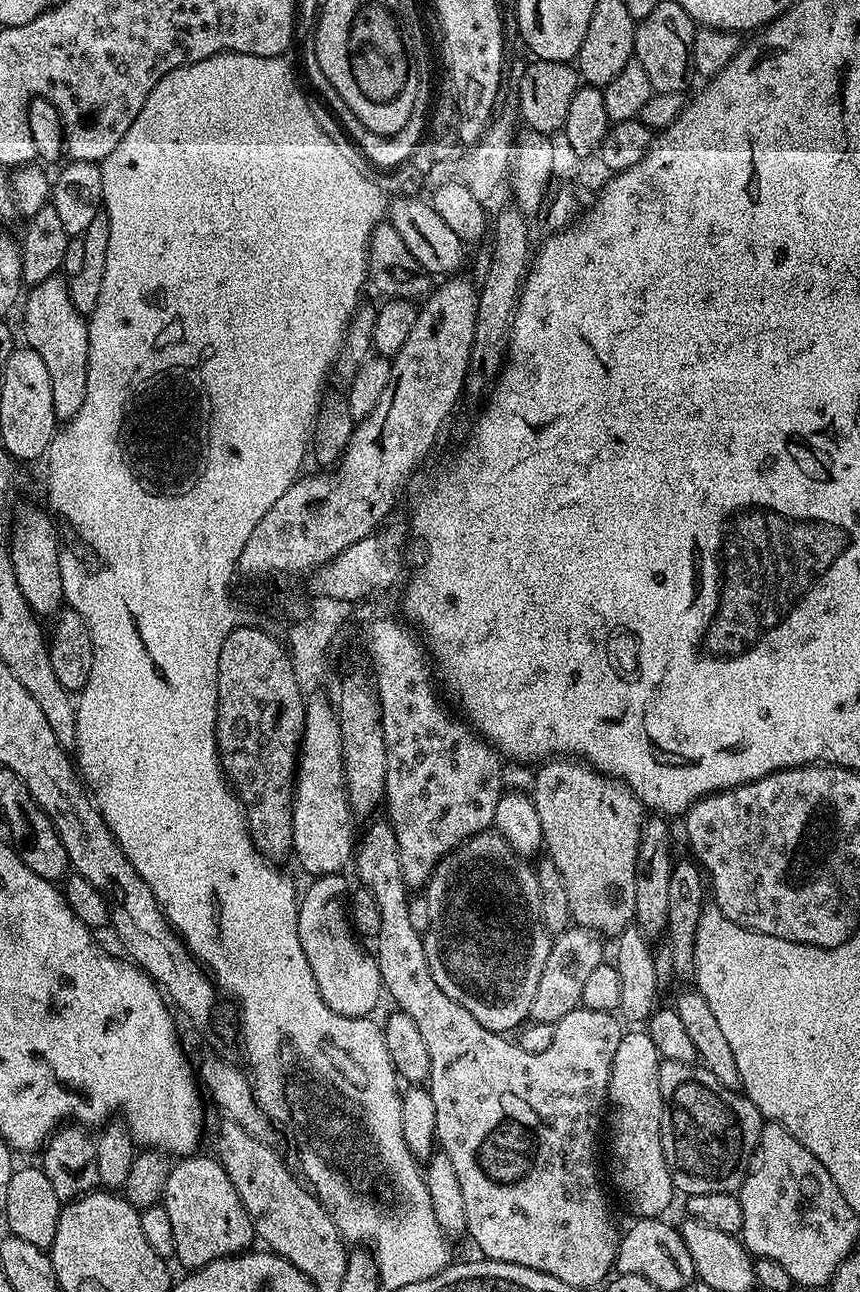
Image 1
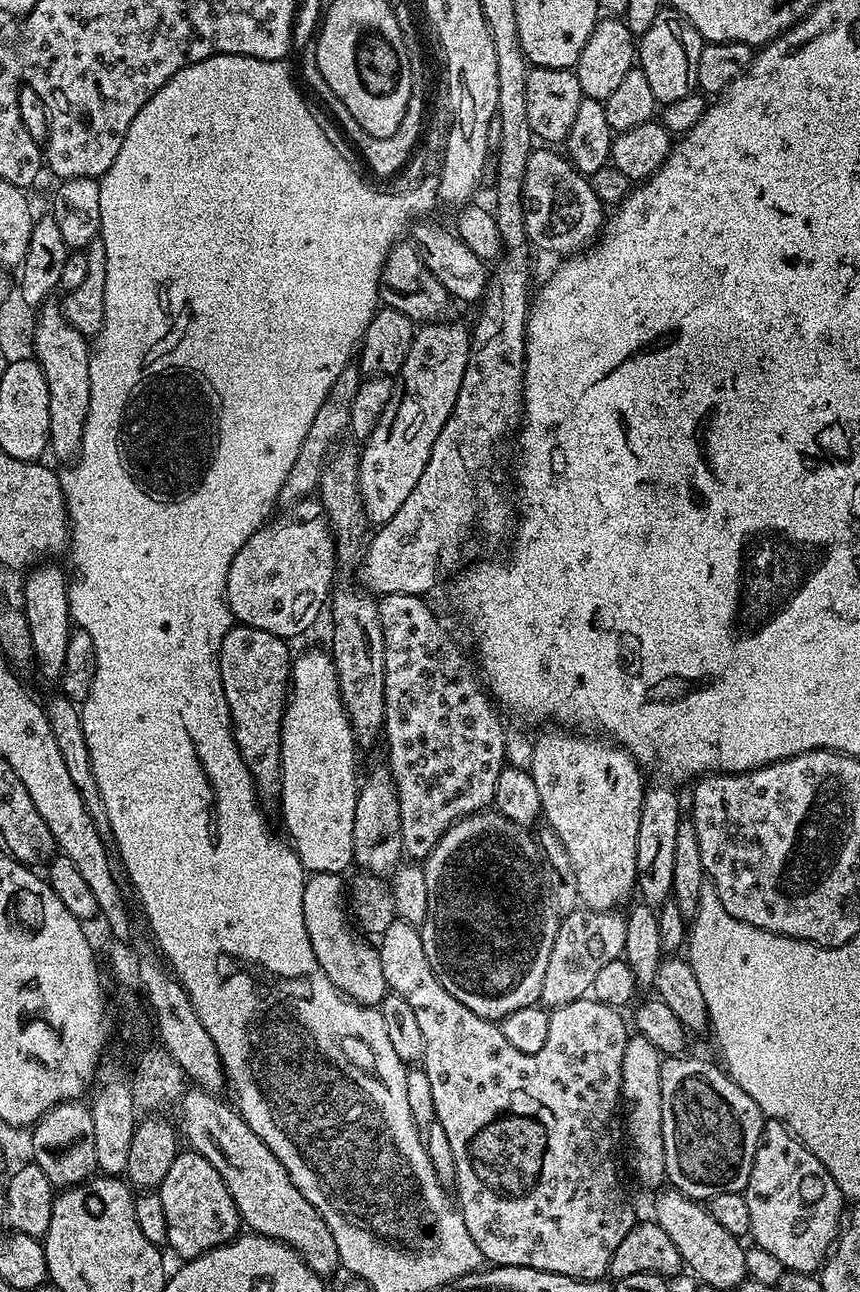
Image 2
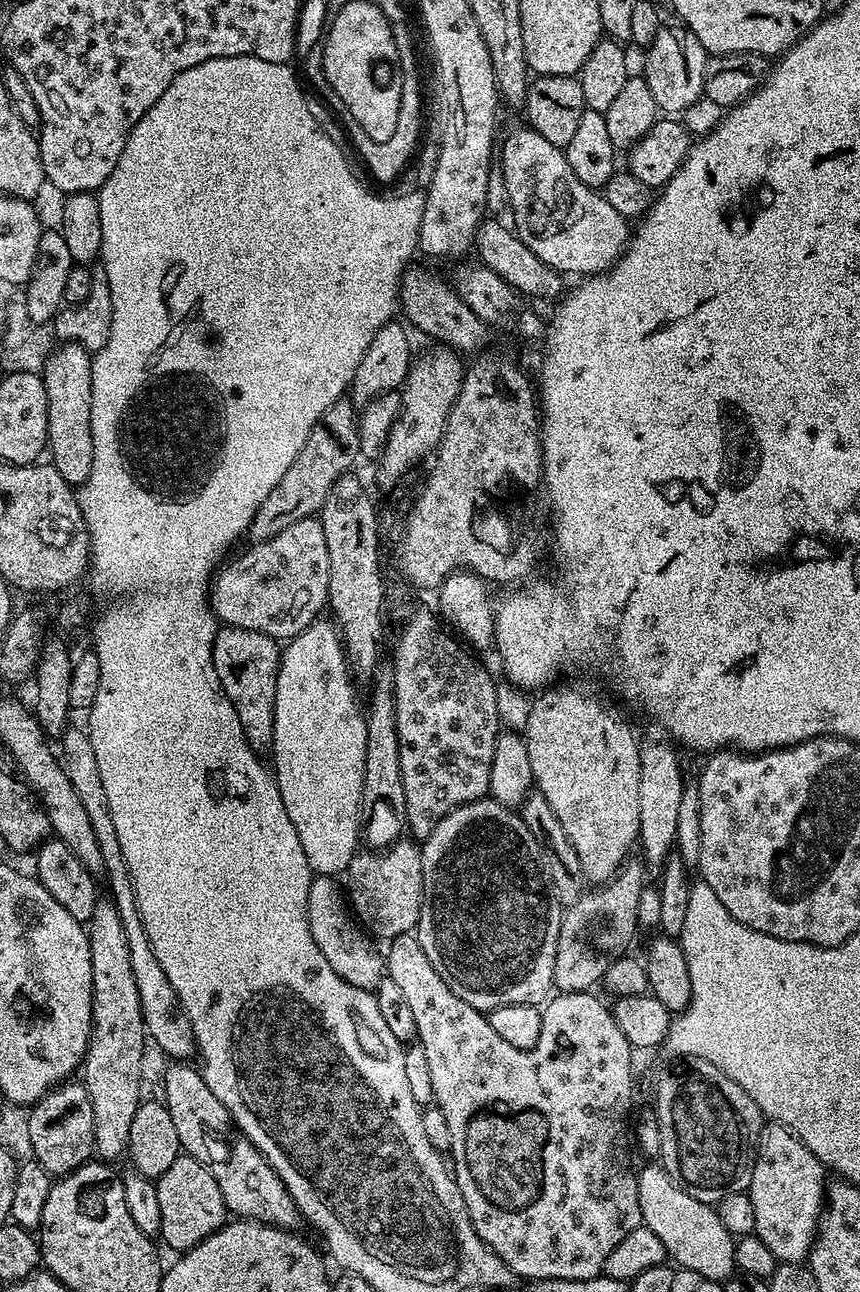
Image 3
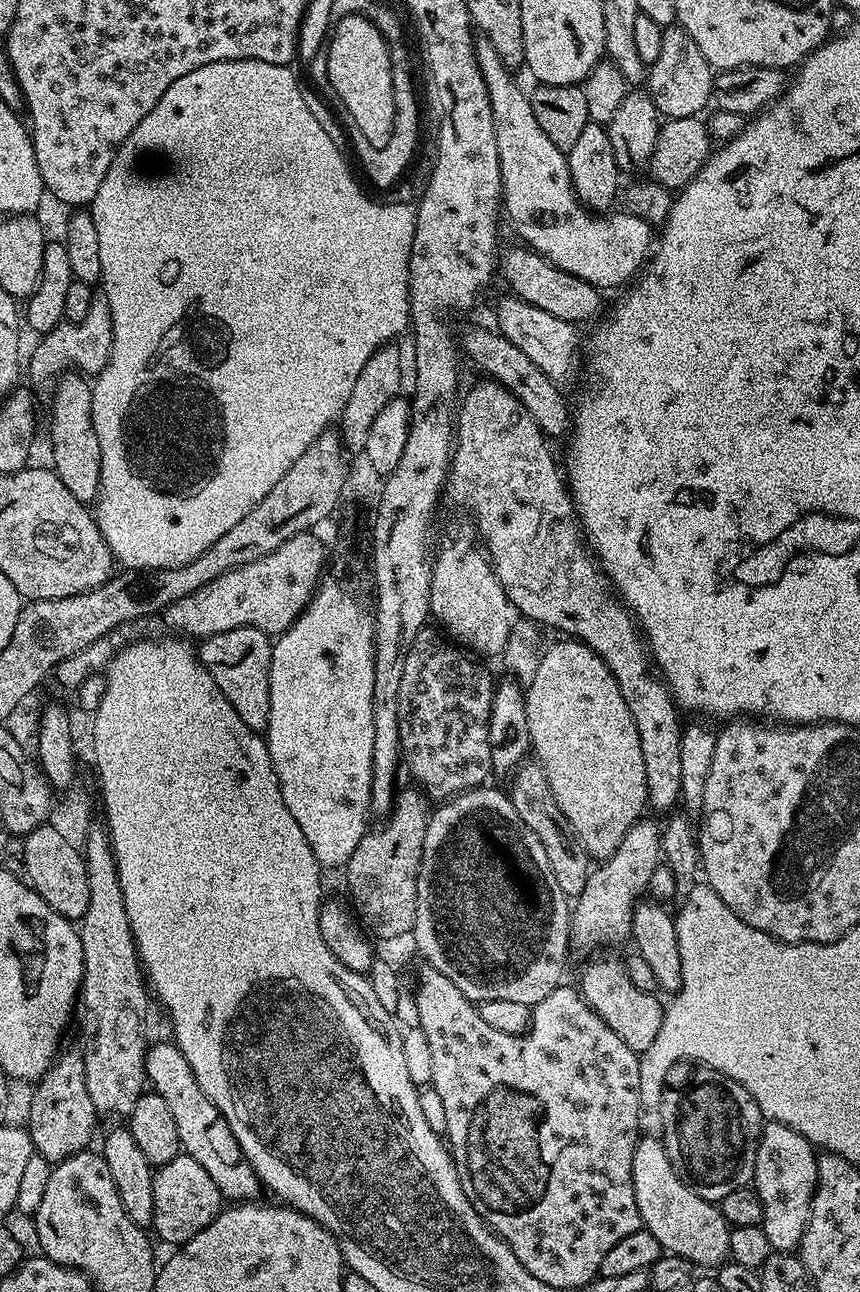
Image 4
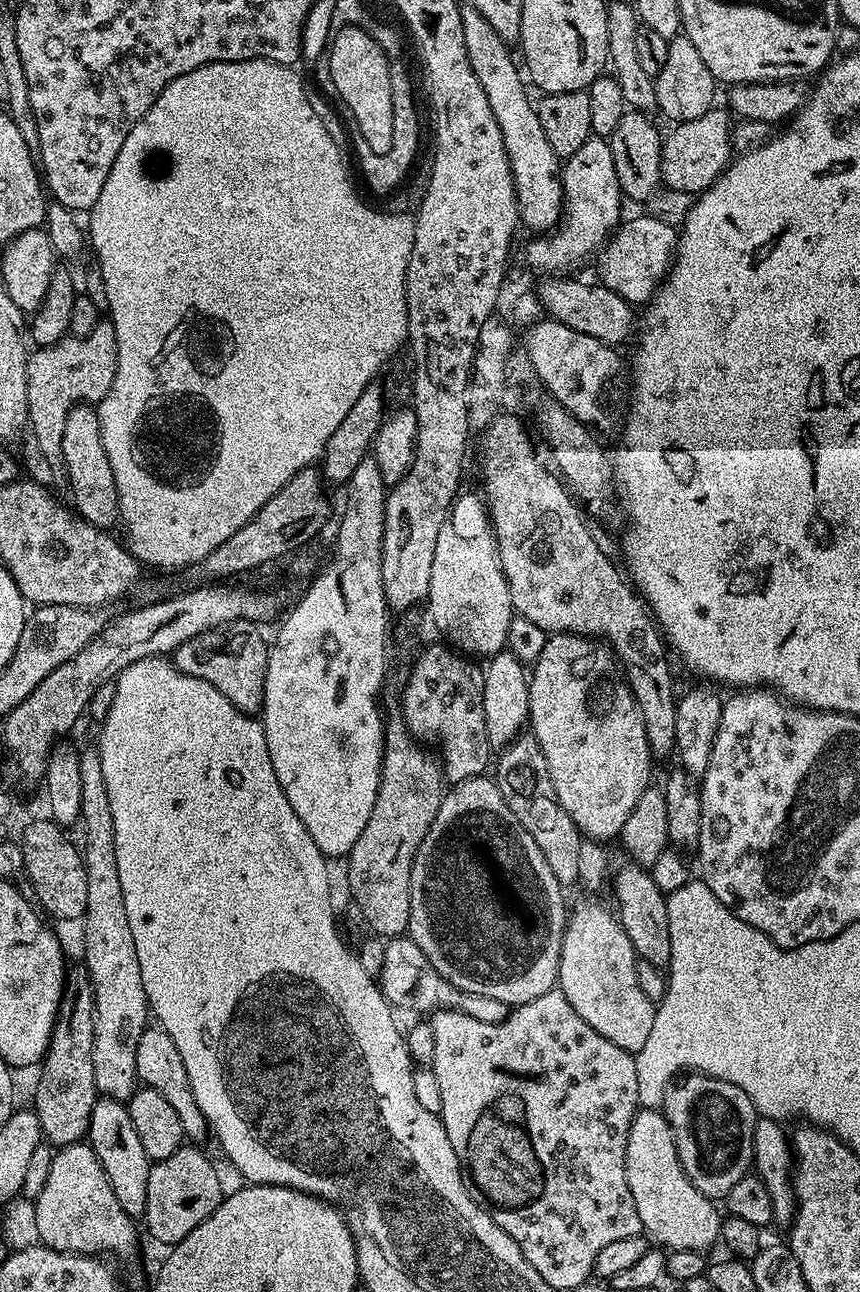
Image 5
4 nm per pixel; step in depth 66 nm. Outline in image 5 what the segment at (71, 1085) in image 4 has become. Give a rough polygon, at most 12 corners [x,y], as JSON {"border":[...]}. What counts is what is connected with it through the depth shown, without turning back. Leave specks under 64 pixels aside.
{"border":[[82,962],[64,997],[34,1101],[57,1149],[87,1137],[94,986]]}

